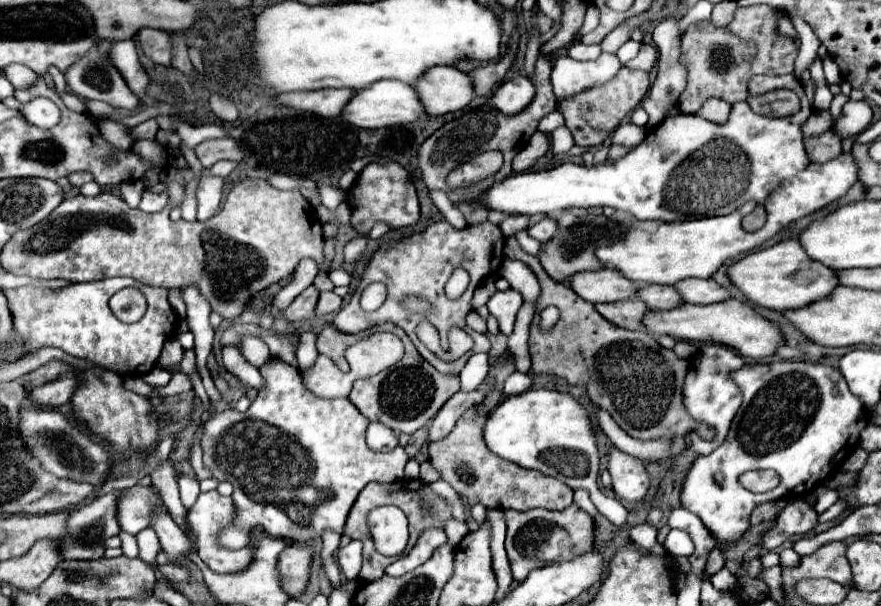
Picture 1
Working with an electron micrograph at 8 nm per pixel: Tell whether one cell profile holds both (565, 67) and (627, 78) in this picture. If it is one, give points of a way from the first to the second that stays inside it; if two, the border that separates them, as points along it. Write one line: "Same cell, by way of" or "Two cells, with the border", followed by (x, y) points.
Two cells, with the border (558, 104), (593, 87), (605, 85), (605, 83), (608, 83), (617, 76), (619, 69), (623, 68)

